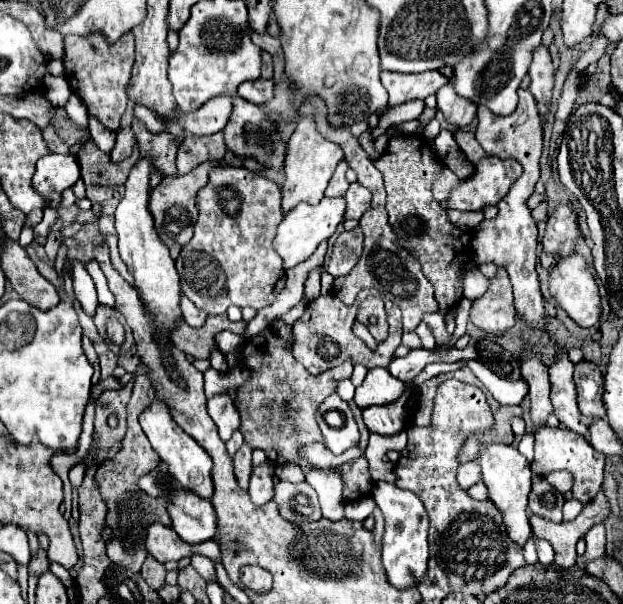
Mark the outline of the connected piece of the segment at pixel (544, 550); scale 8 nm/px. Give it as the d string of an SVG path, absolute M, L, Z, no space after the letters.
M531 536L531 538L535 540L535 546L537 546L537 562L541 566L549 566L553 562L553 548L551 548L551 544L543 542L541 538L535 538L535 536Z

